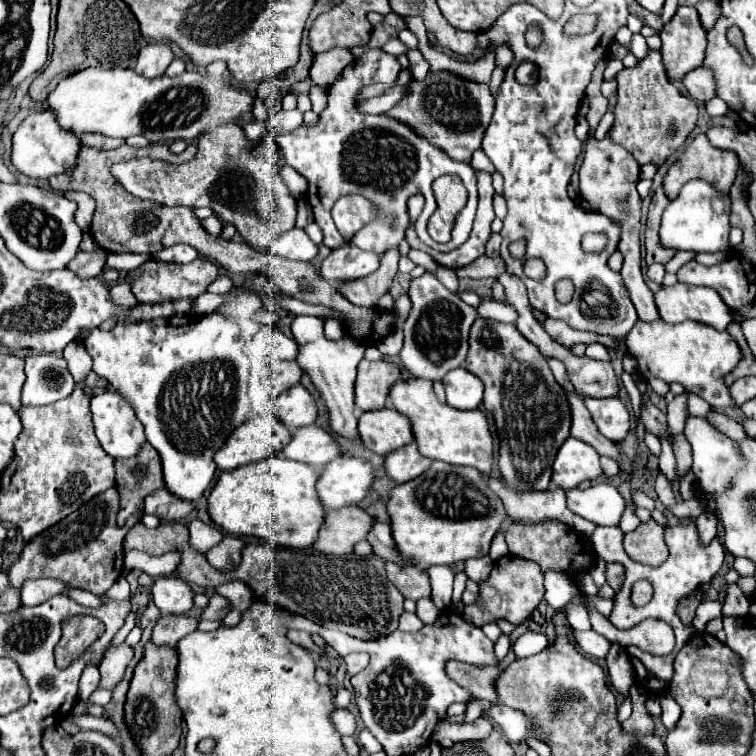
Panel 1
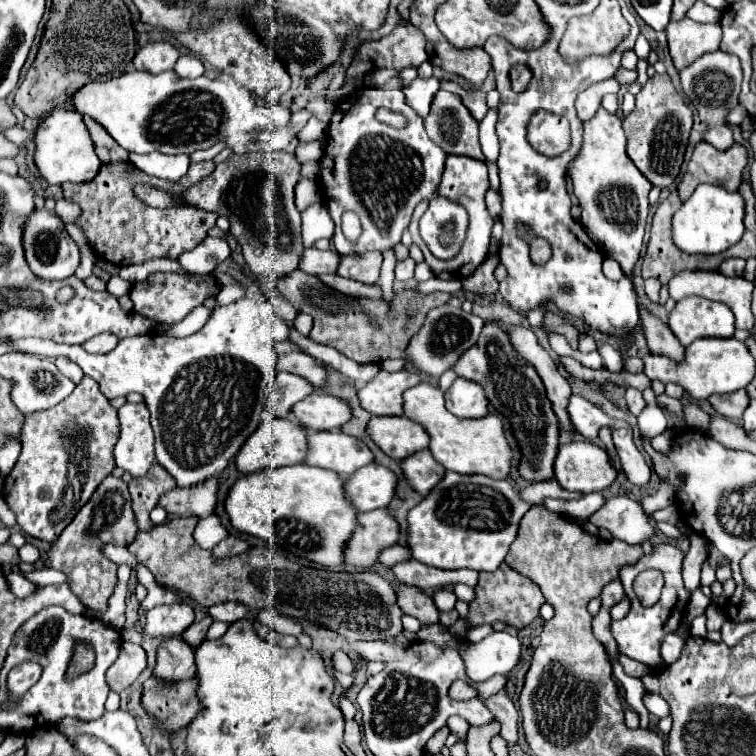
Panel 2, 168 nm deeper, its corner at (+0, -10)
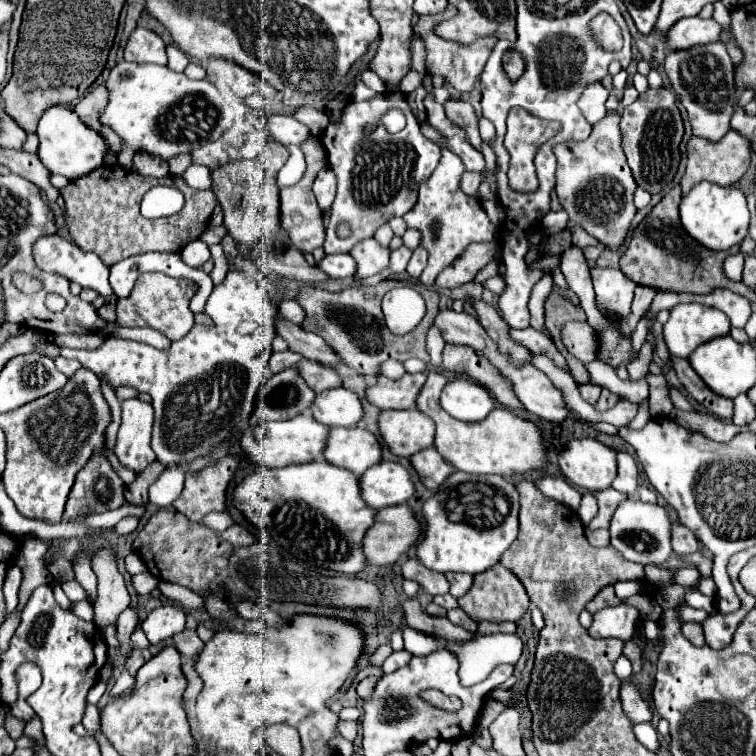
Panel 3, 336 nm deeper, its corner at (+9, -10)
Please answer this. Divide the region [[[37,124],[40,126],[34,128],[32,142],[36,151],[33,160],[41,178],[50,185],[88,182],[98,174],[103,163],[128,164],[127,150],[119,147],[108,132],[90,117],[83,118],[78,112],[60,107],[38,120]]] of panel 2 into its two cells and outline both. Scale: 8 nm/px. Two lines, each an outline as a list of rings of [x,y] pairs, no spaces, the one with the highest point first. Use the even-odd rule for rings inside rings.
[[[60,107],[38,120],[37,124],[40,126],[34,128],[35,136],[32,141],[36,146],[33,160],[41,178],[48,184],[88,182],[100,171],[103,162],[94,151],[94,143],[83,119],[78,112]]]
[[[90,117],[83,119],[87,132],[94,143],[94,151],[103,163],[128,164],[129,153],[124,148],[119,147],[115,140],[108,135],[102,126],[99,126]]]

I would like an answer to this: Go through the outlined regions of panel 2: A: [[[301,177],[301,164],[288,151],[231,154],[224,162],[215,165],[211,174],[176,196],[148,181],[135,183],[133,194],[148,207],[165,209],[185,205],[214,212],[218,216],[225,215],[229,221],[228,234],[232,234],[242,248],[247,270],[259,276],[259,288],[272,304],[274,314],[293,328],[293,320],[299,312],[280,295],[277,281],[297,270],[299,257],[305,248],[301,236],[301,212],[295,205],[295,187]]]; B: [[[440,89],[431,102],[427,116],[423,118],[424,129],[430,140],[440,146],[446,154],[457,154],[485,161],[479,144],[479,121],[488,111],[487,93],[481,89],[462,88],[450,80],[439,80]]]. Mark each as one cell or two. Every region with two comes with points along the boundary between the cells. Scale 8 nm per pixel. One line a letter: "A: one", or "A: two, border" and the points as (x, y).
A: one
B: two, border (440, 89), (446, 89), (456, 94), (469, 112), (479, 120)

